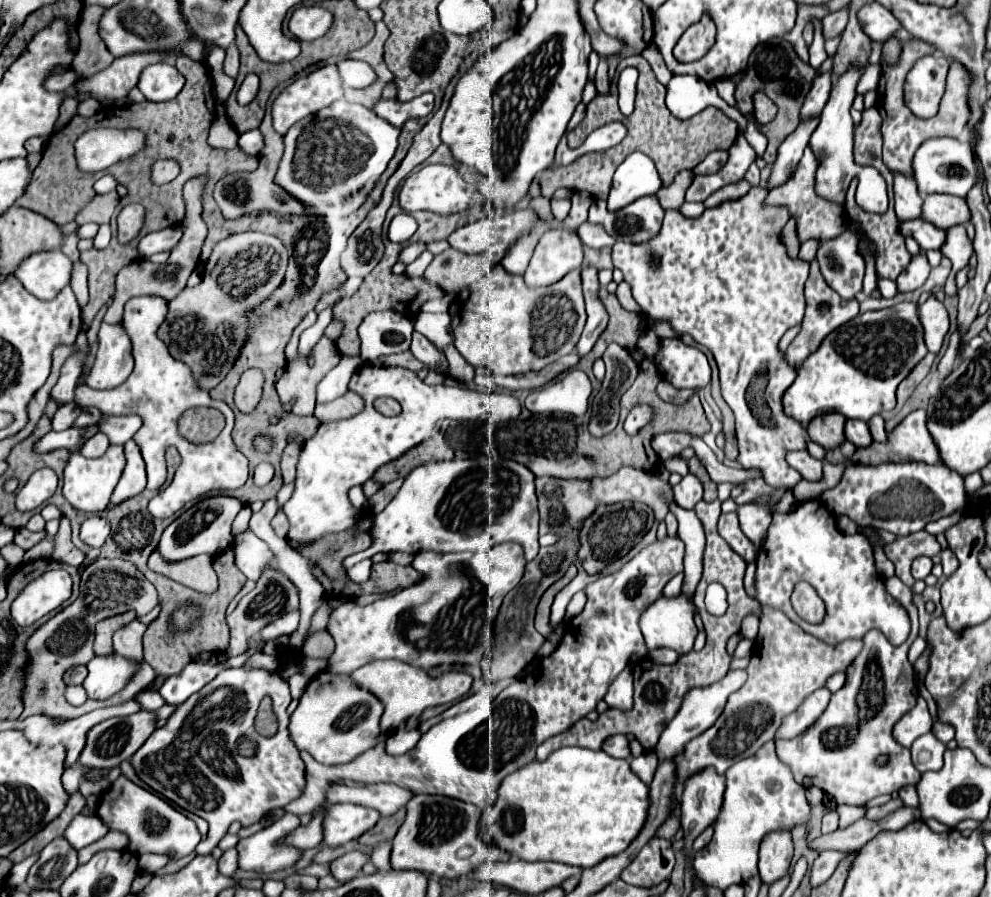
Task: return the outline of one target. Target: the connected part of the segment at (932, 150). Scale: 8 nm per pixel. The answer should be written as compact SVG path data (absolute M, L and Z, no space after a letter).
M931 137L927 139L913 157L913 179L917 183L919 193L949 193L957 197L965 197L969 187L975 183L975 163L973 153L969 151L969 143L953 139L953 137Z

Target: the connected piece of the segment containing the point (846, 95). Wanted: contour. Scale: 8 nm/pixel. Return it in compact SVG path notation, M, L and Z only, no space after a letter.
M849 69L845 75L839 77L835 87L831 89L831 97L829 97L825 109L821 111L819 125L809 139L809 147L819 161L819 167L815 171L815 193L819 197L823 197L831 203L839 203L839 205L845 205L847 187L849 187L851 179L857 177L861 171L861 167L853 161L853 127L855 125L849 115L849 109L855 99L855 85L859 81L859 75L861 75L859 69Z

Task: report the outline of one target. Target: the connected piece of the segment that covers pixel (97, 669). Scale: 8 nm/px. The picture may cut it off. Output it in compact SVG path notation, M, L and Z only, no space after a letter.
M109 655L109 657L93 657L87 669L89 675L83 681L87 697L103 701L127 685L137 665L121 655Z

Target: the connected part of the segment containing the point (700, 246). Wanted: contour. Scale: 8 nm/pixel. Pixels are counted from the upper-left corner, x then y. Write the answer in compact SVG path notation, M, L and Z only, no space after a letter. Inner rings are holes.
M753 187L745 197L705 209L697 219L683 217L679 211L671 209L665 213L661 231L651 237L649 243L635 245L617 241L613 247L613 265L623 271L623 279L629 283L633 299L641 307L645 327L649 327L649 321L667 321L677 337L689 333L715 355L721 395L737 419L737 461L743 469L759 469L763 481L773 489L785 489L801 481L801 475L789 467L785 455L791 449L807 449L807 445L805 427L781 411L781 395L795 381L795 369L785 363L777 343L789 327L795 327L803 319L803 285L809 275L809 263L787 257L779 241L779 231L789 217L781 207L763 207L765 197L767 191L763 187ZM653 257L659 259L657 267L651 265Z

